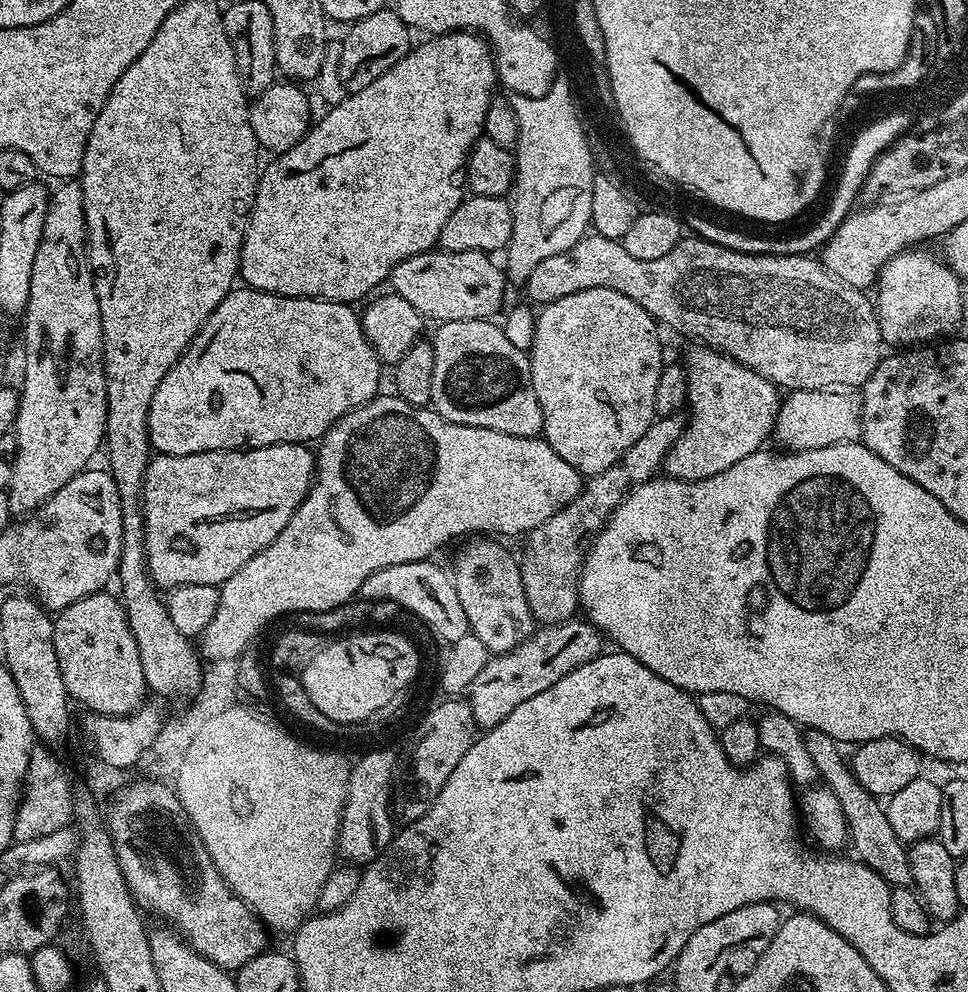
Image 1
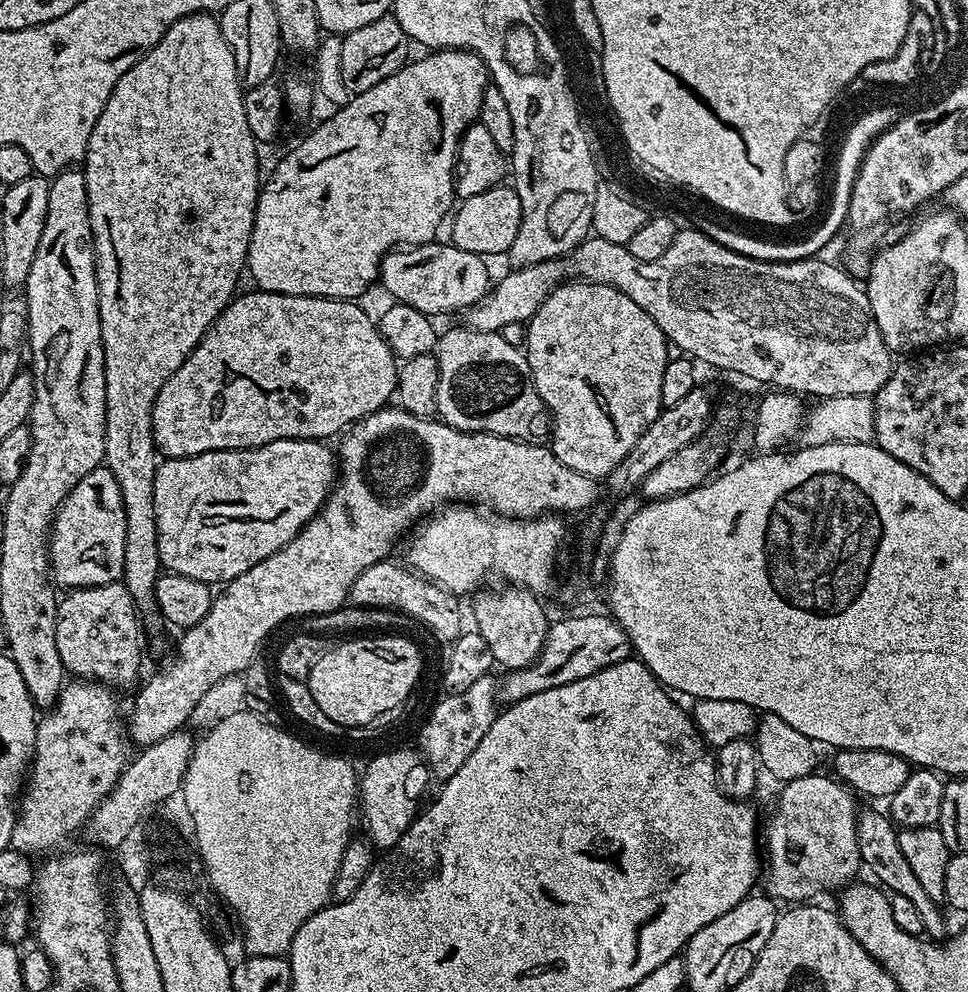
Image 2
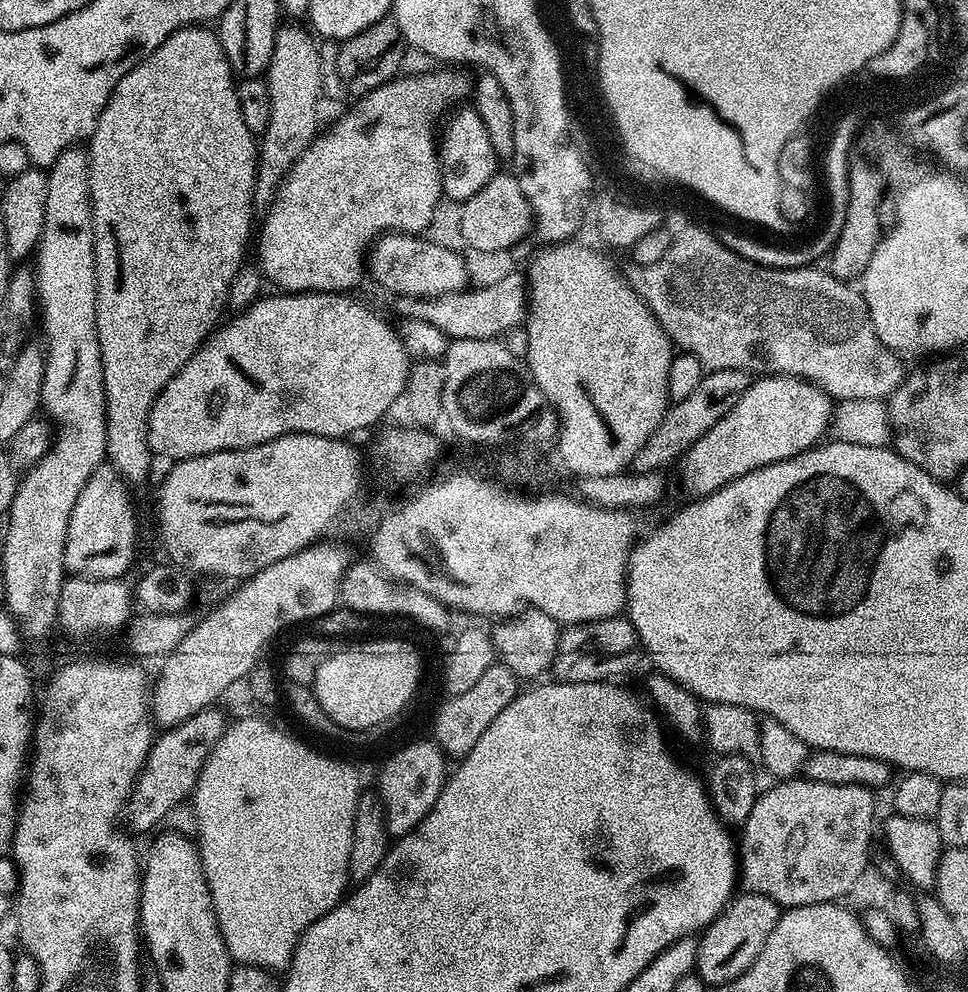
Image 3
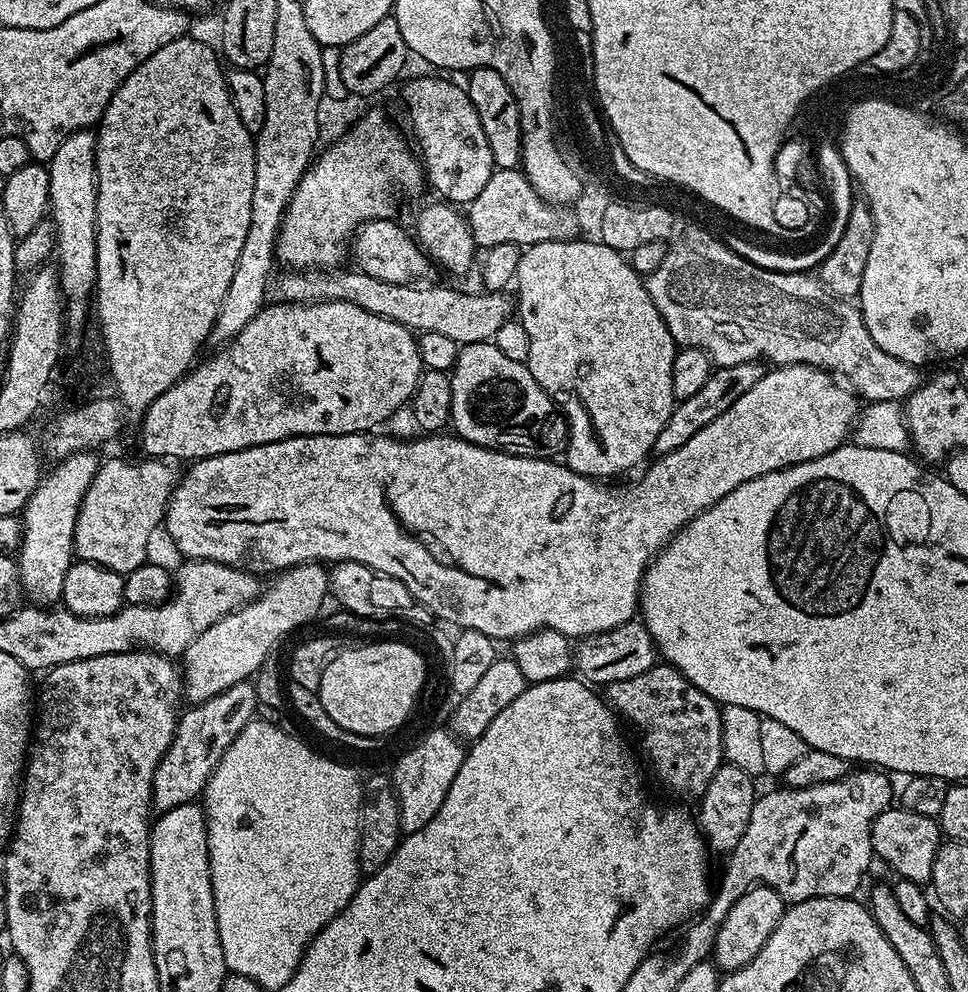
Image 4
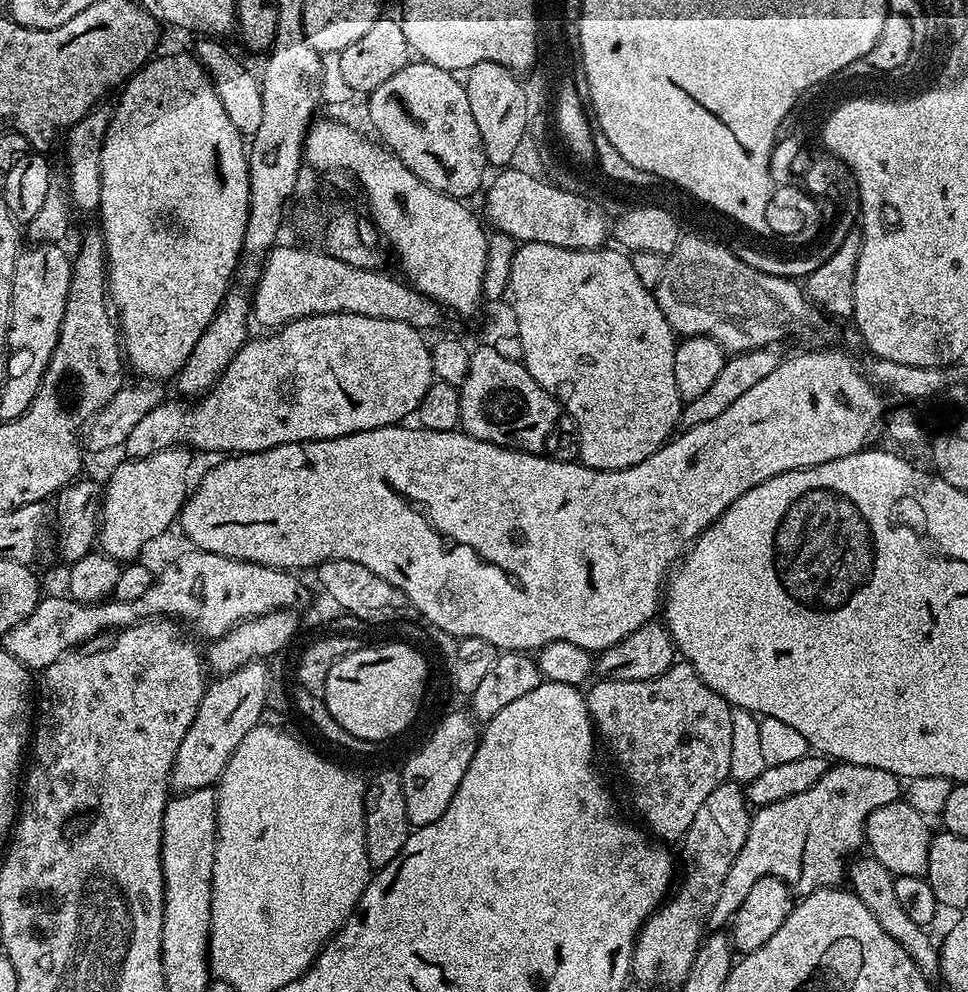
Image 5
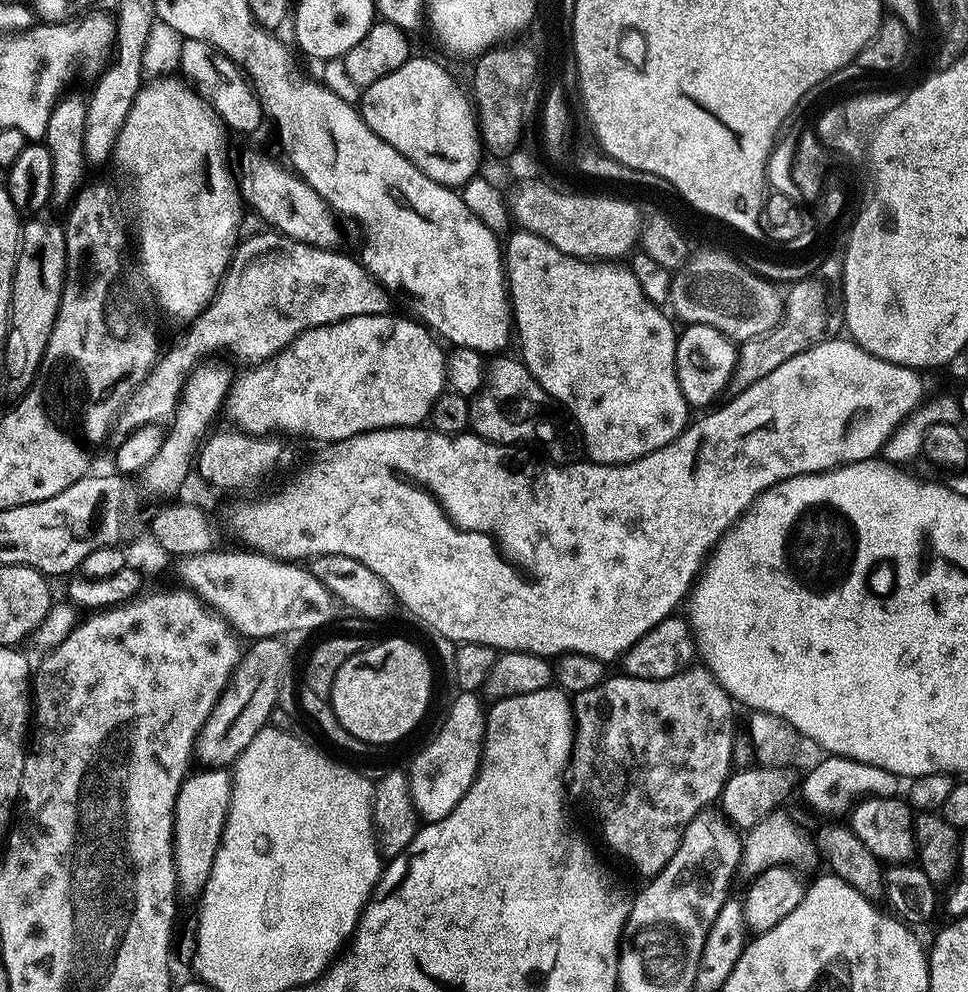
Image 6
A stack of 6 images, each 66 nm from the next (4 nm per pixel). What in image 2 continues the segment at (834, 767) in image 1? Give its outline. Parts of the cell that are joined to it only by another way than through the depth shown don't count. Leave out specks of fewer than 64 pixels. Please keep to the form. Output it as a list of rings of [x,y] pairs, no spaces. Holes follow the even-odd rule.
[[[868,808],[865,812],[863,809],[857,815],[858,854],[860,855],[861,865],[872,871],[873,877],[871,876],[871,879],[881,889],[887,890],[892,896],[910,898],[910,902],[914,902],[914,907],[918,909],[918,915],[922,917],[923,935],[925,937],[937,942],[943,941],[949,935],[949,932],[948,924],[944,921],[944,912],[940,909],[941,905],[932,900],[930,894],[926,894],[925,888],[918,883],[914,870],[910,870],[910,862],[906,862],[906,858],[902,854],[902,846],[898,846],[900,832],[897,825],[893,824],[883,811],[881,812],[876,808]]]

